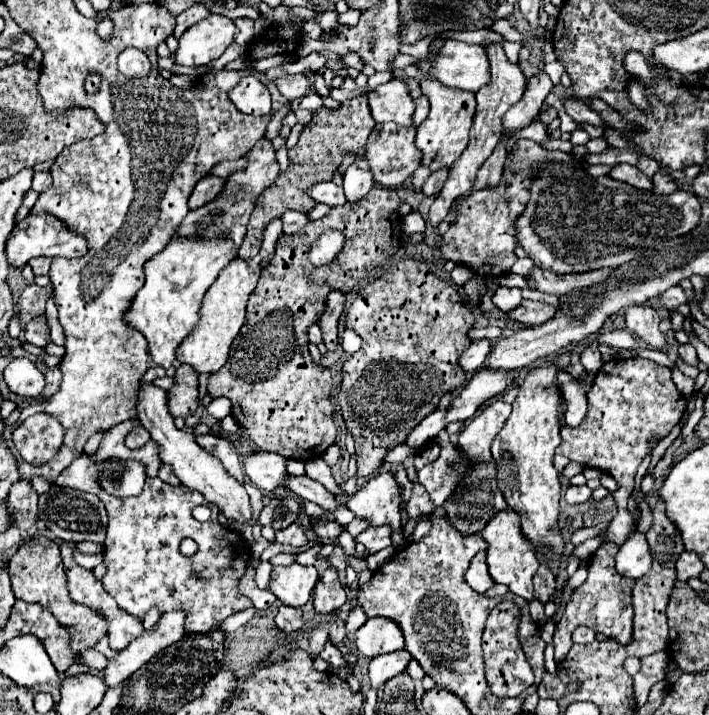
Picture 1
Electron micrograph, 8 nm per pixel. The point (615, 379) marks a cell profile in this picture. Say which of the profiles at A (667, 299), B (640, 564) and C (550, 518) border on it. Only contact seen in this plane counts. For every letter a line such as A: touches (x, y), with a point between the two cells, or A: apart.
A: apart
B: touches (627, 538)
C: touches (560, 437)

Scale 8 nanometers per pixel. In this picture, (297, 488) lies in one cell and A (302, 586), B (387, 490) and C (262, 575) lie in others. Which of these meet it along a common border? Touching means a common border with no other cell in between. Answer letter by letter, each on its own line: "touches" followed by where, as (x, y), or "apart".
A: apart
B: touches (348, 508)
C: apart

